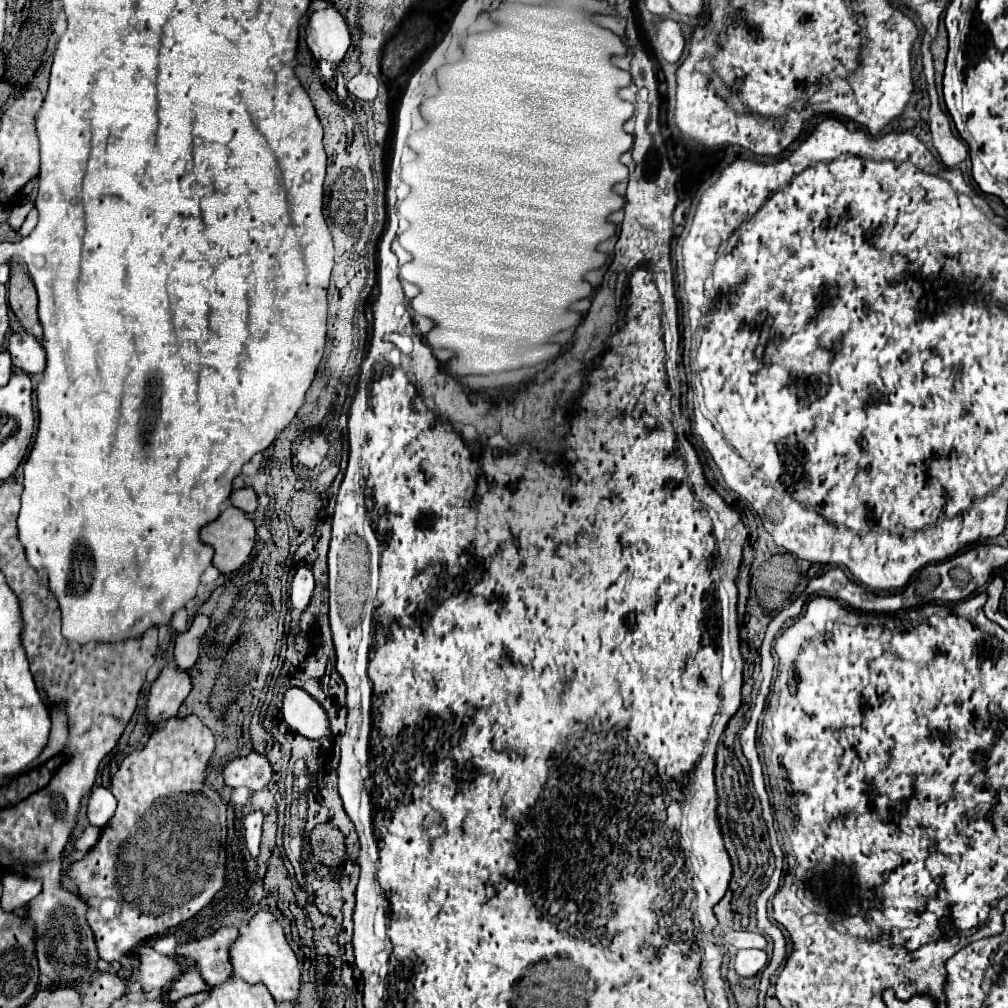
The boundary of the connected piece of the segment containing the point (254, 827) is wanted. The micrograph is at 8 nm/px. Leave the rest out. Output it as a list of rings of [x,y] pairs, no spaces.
[[[255,810],[255,812],[247,814],[245,820],[243,820],[243,826],[245,826],[245,842],[247,842],[247,848],[249,848],[249,852],[251,852],[253,858],[259,856],[263,820],[265,820],[265,814],[261,810]]]

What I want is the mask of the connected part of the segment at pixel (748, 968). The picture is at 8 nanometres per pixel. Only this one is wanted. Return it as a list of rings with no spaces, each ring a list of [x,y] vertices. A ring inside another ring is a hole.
[[[737,950],[735,956],[735,970],[739,976],[755,976],[767,966],[767,952],[765,950]]]

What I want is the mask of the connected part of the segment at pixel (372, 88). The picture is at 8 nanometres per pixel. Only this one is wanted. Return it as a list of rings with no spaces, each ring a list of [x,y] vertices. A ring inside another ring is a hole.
[[[359,72],[357,76],[353,76],[353,78],[349,80],[347,90],[349,90],[353,96],[357,96],[359,100],[371,102],[371,100],[375,100],[375,96],[377,96],[377,84],[379,84],[379,80],[377,80],[373,74],[369,74],[369,72]]]

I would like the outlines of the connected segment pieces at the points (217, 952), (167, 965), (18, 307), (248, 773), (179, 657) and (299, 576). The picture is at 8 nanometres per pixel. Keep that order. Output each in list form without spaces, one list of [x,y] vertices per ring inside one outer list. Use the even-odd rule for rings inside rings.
[[[219,928],[211,936],[179,946],[177,954],[193,962],[207,984],[217,986],[233,976],[229,948],[235,942],[235,938],[239,938],[237,928]]]
[[[141,946],[137,954],[141,960],[137,980],[145,990],[163,990],[183,972],[183,966],[173,956],[159,954],[151,946]]]
[[[11,260],[11,278],[9,278],[9,306],[23,324],[23,328],[35,336],[37,340],[43,338],[41,322],[37,316],[37,290],[35,284],[29,280],[23,266]]]
[[[251,752],[243,758],[237,758],[225,766],[225,784],[229,788],[245,786],[249,790],[265,788],[273,778],[273,768],[267,756]]]
[[[195,616],[187,632],[179,634],[175,640],[175,662],[179,668],[191,668],[199,658],[199,648],[205,638],[205,632],[211,628],[209,616]]]
[[[301,566],[291,582],[291,606],[297,608],[297,610],[305,610],[311,602],[311,596],[313,596],[313,590],[315,590],[315,578],[313,578],[313,572],[305,566]]]

